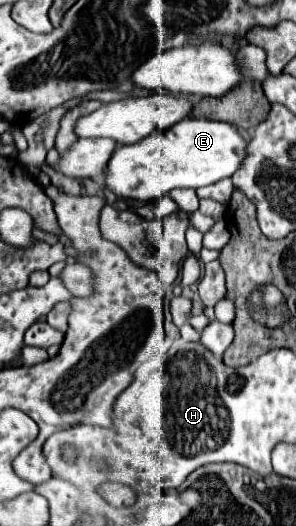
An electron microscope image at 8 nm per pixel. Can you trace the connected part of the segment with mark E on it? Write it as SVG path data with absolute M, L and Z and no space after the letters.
M184 118L172 128L158 128L144 140L120 146L114 150L106 164L104 188L122 198L132 200L160 200L174 188L200 188L214 184L222 178L230 178L246 158L248 140L232 124L204 120L204 118Z

